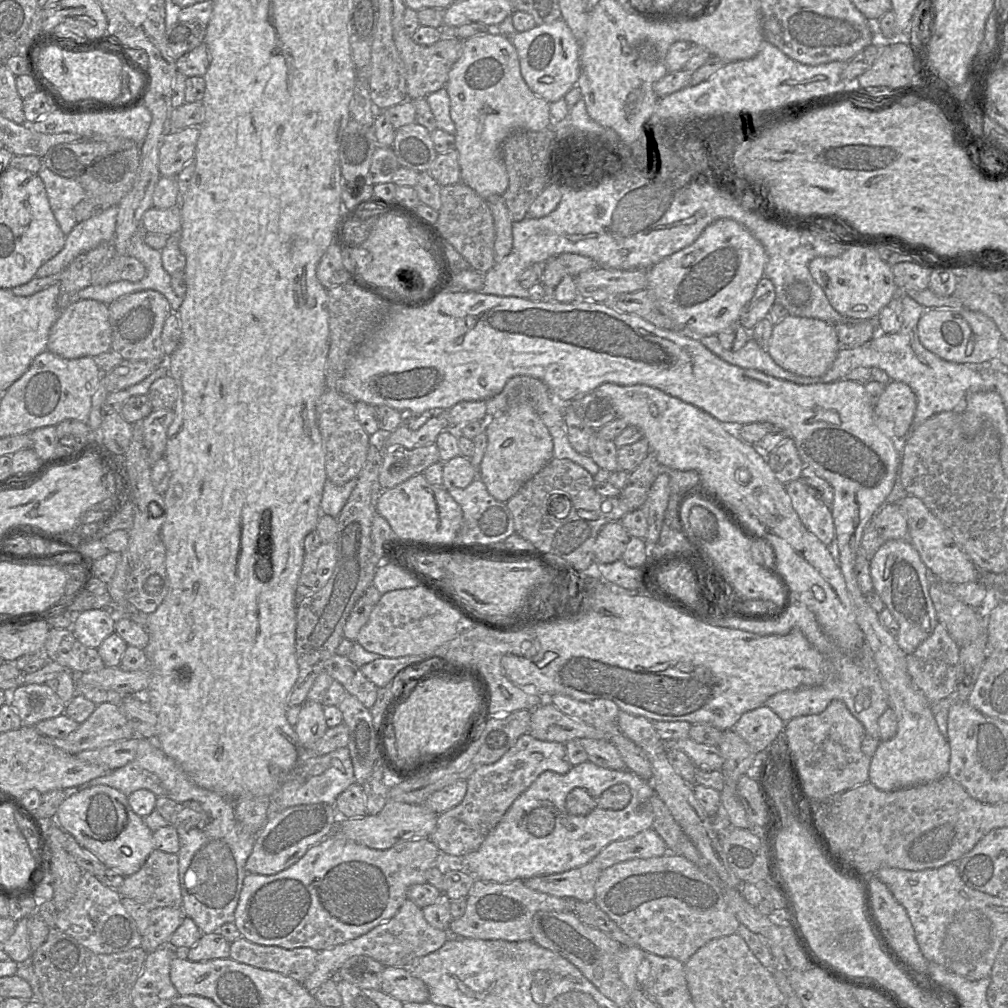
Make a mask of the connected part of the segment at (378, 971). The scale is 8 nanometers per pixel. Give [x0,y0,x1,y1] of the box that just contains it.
[337,955,384,989]

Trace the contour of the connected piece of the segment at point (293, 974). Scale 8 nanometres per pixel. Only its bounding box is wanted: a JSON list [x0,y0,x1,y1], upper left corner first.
[230,937,318,984]

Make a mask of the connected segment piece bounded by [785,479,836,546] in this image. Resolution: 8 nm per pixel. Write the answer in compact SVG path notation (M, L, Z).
M799 479L786 484L785 490L805 528L829 546L836 536L830 507L817 499L813 491Z

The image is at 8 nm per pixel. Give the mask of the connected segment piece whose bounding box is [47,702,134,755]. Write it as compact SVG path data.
M103 702L75 731L65 738L47 737L47 743L76 755L84 750L97 749L133 737L134 731L119 707Z

